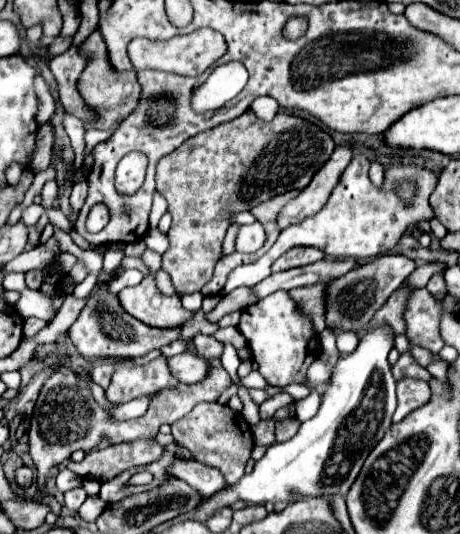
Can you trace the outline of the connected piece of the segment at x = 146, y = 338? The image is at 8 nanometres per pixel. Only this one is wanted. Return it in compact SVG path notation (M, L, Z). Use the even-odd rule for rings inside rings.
M102 284L88 300L86 306L82 308L78 320L70 326L68 336L72 340L72 344L76 346L78 354L86 360L86 362L96 362L102 358L118 358L118 360L126 360L126 358L138 358L138 356L146 356L150 350L162 348L174 340L178 340L180 328L170 328L170 330L158 330L152 326L142 324L140 320L136 320L134 316L130 316L128 312L124 312L118 294L112 294L108 290L108 284Z

